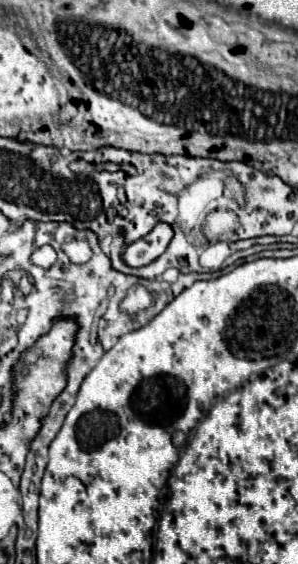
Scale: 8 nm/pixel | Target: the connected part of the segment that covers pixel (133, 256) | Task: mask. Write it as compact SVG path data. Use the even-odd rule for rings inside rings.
M159 223L151 233L137 239L135 243L129 243L123 249L123 261L129 267L149 265L149 261L157 259L165 251L171 237L173 237L173 229L167 223Z

